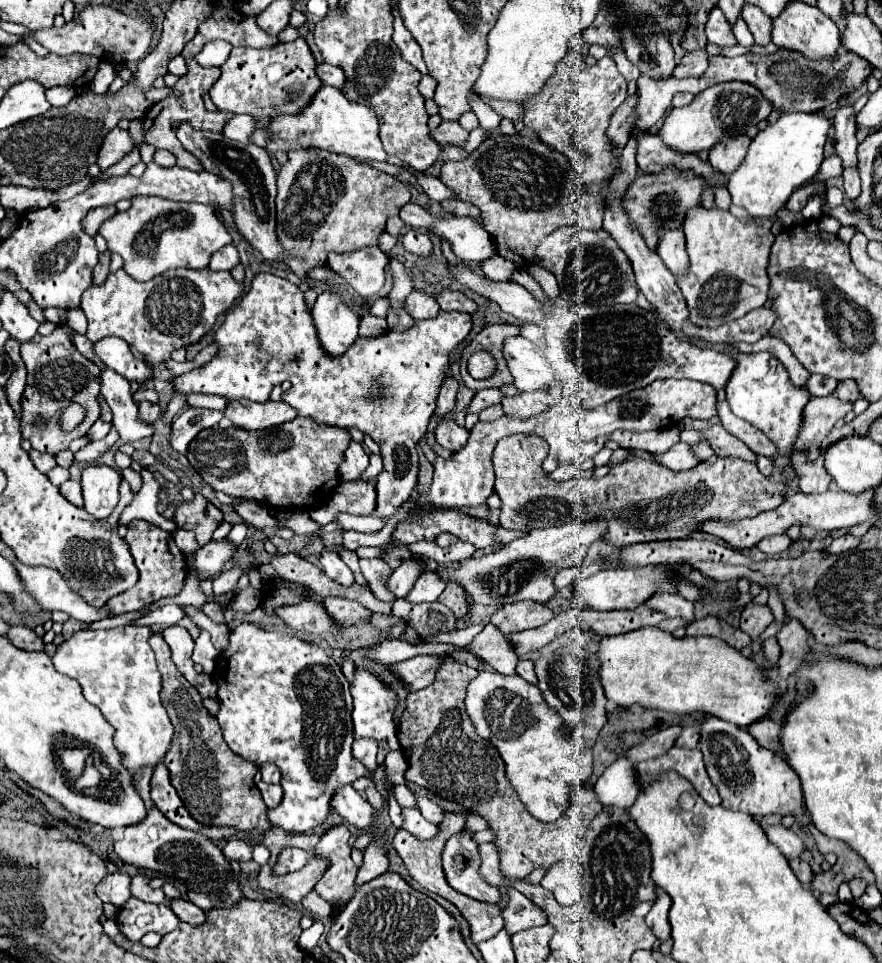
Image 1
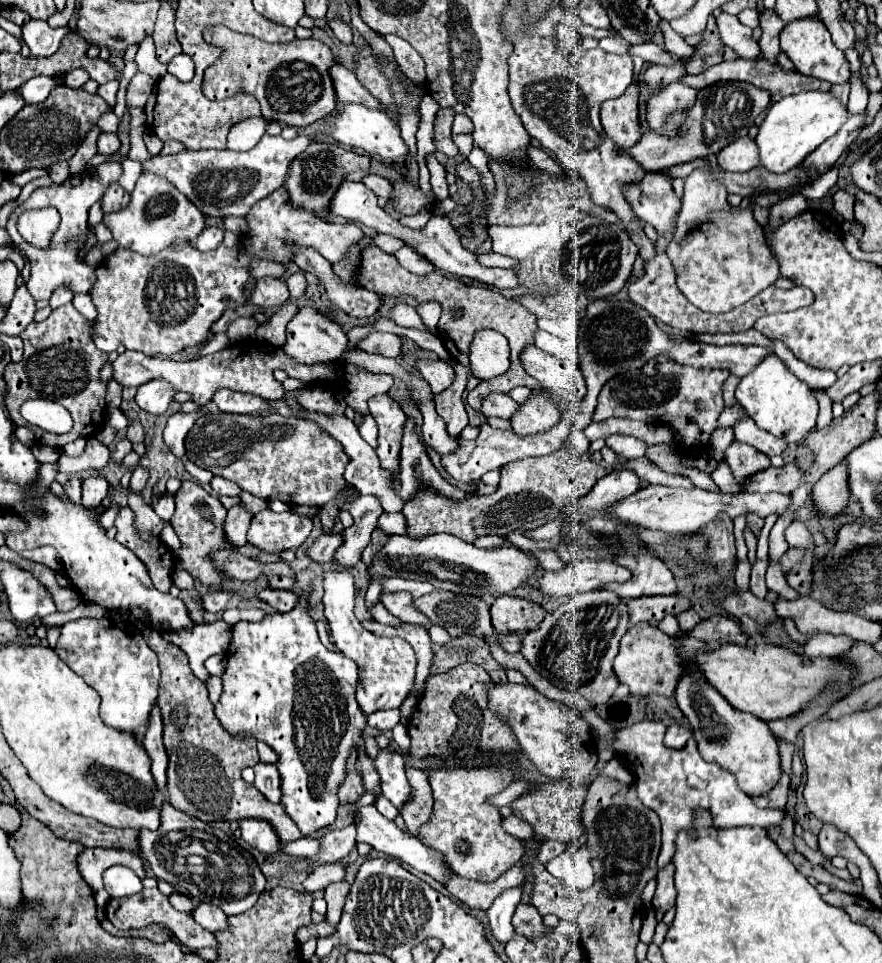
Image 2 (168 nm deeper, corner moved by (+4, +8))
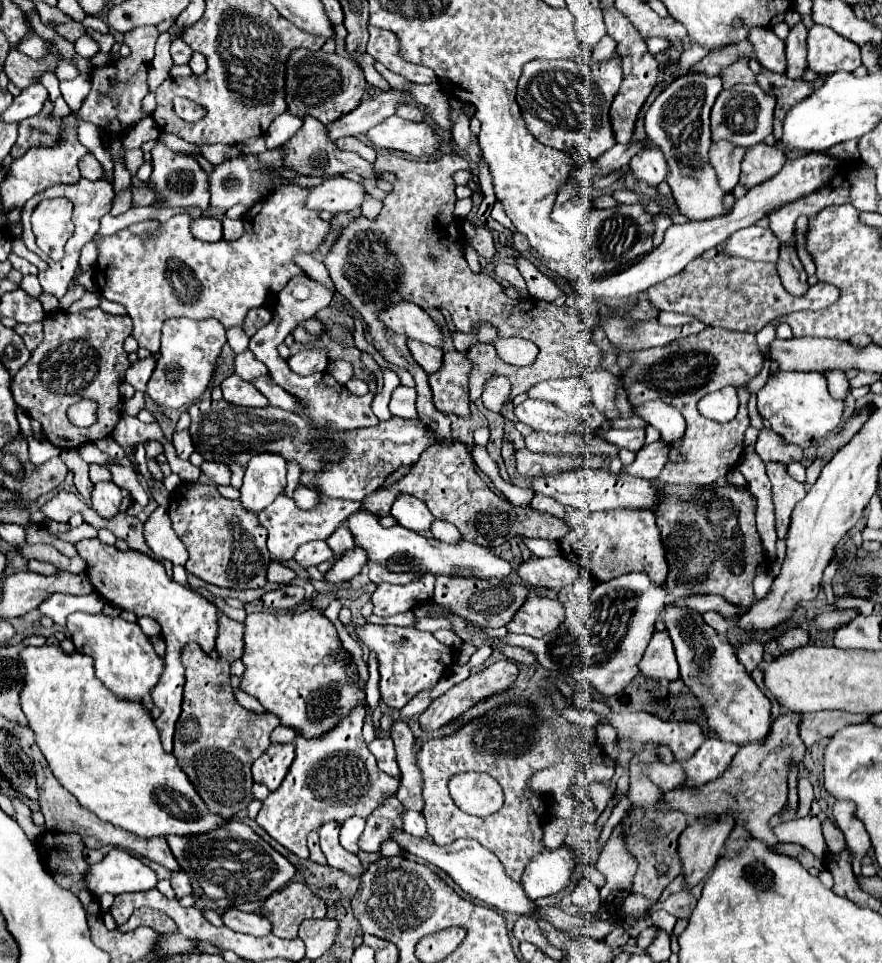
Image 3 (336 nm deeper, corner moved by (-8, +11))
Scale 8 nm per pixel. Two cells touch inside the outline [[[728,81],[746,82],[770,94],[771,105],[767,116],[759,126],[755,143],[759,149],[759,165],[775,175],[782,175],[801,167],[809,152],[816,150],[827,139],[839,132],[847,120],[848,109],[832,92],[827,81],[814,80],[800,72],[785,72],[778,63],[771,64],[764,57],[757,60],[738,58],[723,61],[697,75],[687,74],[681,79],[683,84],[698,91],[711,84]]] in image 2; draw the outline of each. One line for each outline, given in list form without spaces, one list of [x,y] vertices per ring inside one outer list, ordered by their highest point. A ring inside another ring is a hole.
[[[764,57],[757,60],[745,60],[745,58],[738,58],[731,61],[723,61],[721,64],[717,64],[711,68],[701,72],[697,75],[687,74],[681,79],[683,84],[690,86],[691,88],[697,89],[698,91],[711,84],[717,84],[728,81],[739,81],[746,82],[761,88],[770,94],[771,103],[778,102],[785,96],[799,94],[802,91],[808,90],[821,90],[829,89],[830,85],[827,81],[820,81],[820,79],[814,80],[811,77],[806,77],[800,72],[787,71],[785,72],[778,63],[771,64],[769,60],[764,60]]]
[[[808,90],[799,92],[778,102],[771,103],[767,116],[759,126],[755,143],[759,149],[759,165],[775,175],[782,175],[801,167],[809,152],[816,150],[827,139],[839,132],[847,120],[848,109],[831,90]]]

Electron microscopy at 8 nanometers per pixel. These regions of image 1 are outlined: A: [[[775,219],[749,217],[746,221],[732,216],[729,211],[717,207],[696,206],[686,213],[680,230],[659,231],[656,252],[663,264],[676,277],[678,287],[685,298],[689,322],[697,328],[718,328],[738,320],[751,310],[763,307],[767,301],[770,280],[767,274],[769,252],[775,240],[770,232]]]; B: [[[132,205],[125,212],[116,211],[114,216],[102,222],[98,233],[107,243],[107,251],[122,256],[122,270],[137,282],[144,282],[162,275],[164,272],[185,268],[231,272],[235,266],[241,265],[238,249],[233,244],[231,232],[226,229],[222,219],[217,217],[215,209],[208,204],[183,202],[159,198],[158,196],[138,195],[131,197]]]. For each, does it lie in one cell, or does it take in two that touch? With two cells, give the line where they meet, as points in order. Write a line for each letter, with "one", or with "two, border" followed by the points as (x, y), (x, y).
A: two, border (681, 228), (684, 234), (689, 267), (683, 275), (676, 277)
B: two, border (232, 243), (230, 242), (220, 247), (210, 257), (208, 267)

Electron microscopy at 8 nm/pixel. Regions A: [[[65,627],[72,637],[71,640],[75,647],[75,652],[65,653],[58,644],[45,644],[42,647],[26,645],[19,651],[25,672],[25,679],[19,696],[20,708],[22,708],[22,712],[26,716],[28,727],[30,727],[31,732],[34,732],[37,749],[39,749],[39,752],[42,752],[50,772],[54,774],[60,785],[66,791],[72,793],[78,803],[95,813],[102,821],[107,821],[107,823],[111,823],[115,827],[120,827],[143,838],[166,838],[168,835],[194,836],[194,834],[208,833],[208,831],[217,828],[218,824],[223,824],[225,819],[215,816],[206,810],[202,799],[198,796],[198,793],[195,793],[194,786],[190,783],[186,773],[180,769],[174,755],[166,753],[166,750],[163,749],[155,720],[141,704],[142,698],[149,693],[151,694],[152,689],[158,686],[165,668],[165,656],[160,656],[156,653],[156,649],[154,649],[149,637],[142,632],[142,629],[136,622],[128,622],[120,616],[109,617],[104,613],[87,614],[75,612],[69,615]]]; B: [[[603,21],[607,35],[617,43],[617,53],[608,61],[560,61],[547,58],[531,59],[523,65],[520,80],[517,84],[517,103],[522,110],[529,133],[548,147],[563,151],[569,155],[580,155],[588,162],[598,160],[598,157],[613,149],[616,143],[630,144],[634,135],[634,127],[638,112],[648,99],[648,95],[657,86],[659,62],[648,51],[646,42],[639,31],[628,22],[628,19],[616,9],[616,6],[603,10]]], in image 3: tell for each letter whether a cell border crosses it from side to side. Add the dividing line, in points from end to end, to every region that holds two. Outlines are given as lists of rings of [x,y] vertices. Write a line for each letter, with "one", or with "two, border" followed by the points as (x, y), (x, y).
A: two, border (75, 652), (85, 653), (92, 660), (95, 676), (115, 696), (119, 699), (140, 703)
B: two, border (617, 52), (621, 58), (622, 77), (608, 112), (609, 123), (614, 138), (617, 141)

